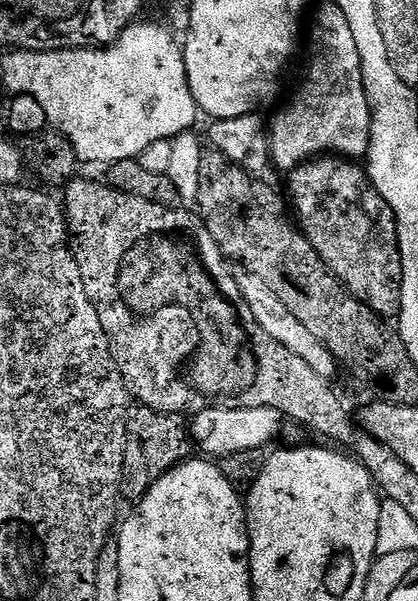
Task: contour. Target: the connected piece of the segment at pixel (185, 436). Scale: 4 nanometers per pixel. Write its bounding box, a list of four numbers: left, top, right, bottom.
[121,405,194,501]

